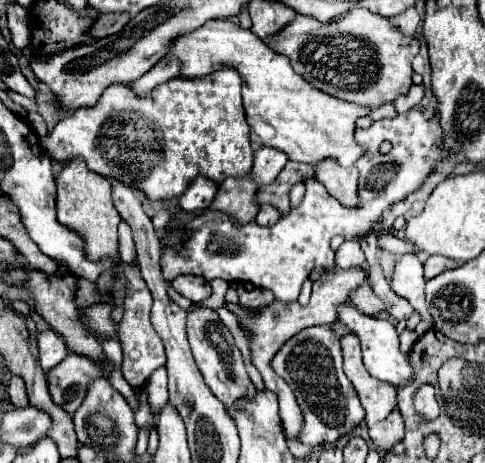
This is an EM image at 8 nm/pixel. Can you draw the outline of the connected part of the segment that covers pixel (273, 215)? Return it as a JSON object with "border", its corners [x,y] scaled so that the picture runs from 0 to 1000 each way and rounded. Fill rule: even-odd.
{"border":[[[555,438],[538,443],[538,451],[534,451],[530,469],[526,469],[526,477],[534,486],[559,486],[559,482],[571,482],[571,473],[575,473],[575,456],[571,456],[571,447],[563,447]]]}

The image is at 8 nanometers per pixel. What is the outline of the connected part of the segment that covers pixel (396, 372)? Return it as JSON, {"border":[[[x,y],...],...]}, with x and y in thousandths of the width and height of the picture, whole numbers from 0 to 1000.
{"border":[[[703,654],[699,663],[695,663],[695,689],[707,698],[707,702],[715,702],[736,728],[740,728],[740,737],[744,737],[744,749],[748,749],[748,780],[753,780],[753,793],[757,793],[757,801],[773,814],[773,819],[781,819],[781,823],[794,823],[794,827],[802,827],[802,832],[810,832],[810,836],[831,836],[831,832],[839,832],[839,827],[847,827],[847,819],[852,819],[852,793],[847,793],[847,784],[843,784],[843,775],[839,775],[839,767],[831,767],[827,758],[823,758],[823,719],[814,715],[814,706],[802,698],[802,693],[794,693],[794,689],[777,689],[777,685],[761,685],[761,680],[744,680],[740,672],[732,672],[732,663],[724,663],[720,654]]]}

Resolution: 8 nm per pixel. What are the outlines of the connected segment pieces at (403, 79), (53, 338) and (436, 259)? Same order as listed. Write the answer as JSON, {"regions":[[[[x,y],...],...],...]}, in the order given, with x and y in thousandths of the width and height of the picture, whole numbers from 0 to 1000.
{"regions":[[[[724,19],[711,37],[674,54],[645,37],[612,32],[608,50],[567,76],[567,84],[551,84],[551,97],[592,119],[608,158],[641,184],[695,214],[761,231],[810,222],[823,205],[839,205],[852,184],[847,132],[864,114],[864,89],[856,80],[831,76],[802,41],[761,19]]],[[[89,715],[80,724],[80,780],[89,801],[109,797],[138,771],[138,745],[130,741],[126,724],[113,715]]],[[[885,551],[876,564],[872,564],[872,581],[876,581],[876,603],[889,603],[930,577],[942,577],[946,568],[913,555],[913,551]]]]}

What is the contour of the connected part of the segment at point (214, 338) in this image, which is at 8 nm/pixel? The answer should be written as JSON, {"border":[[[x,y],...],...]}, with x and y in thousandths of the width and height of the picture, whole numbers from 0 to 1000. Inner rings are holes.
{"border":[[[443,667],[394,672],[390,685],[386,685],[386,728],[390,728],[394,762],[402,771],[402,784],[406,784],[410,801],[414,801],[427,836],[435,840],[435,849],[468,883],[485,879],[489,866],[518,862],[518,853],[526,853],[526,832],[522,832],[522,823],[513,819],[509,801],[505,801],[505,784],[501,784],[497,758],[489,754],[489,745],[480,737],[480,724],[460,702],[460,693],[443,676]]]}

